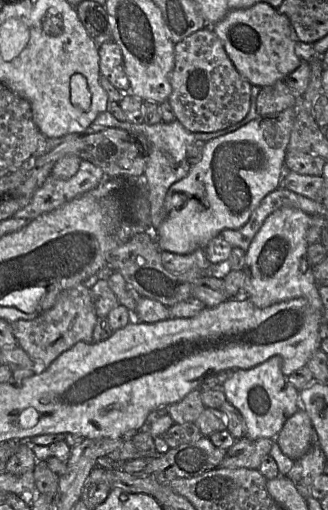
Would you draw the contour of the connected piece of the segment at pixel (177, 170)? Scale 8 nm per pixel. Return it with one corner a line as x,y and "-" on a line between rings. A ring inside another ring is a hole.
251,99
249,113
242,121
225,129
208,133
191,132
177,120
170,123
165,123
162,121
154,125
149,125
147,123
134,124
128,120
121,122
117,120
108,110
102,112
96,117
90,127
92,131
98,131
110,127
120,128
129,131
132,135
143,135
149,143
149,152
143,175
143,184
147,190
148,201
150,204
150,232
153,236
154,232
157,231
164,219
165,198
168,190
174,183
186,177
192,167
187,158
188,147
194,141
202,140
207,142
211,139
233,132
248,122
256,119
259,116
256,109
256,102
257,101
252,102

